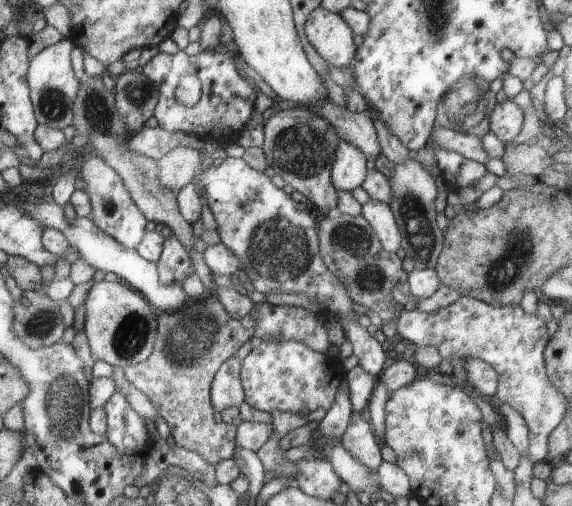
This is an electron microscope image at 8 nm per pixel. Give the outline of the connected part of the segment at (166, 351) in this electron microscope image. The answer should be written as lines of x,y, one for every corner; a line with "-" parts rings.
215,296
210,298
189,298
180,310
174,312
161,312
159,317
158,335
155,349
144,362
126,367
122,372
125,377
139,391
142,391
149,401
157,408
158,415
165,419
172,439
175,440
177,450
185,448
187,451
199,454
212,466
229,459
234,454
235,443
221,443
221,435
215,435
219,429
219,416
211,400
211,387
217,370
224,365
225,360
246,341
254,339
256,323
251,315
243,319
233,319
224,304

